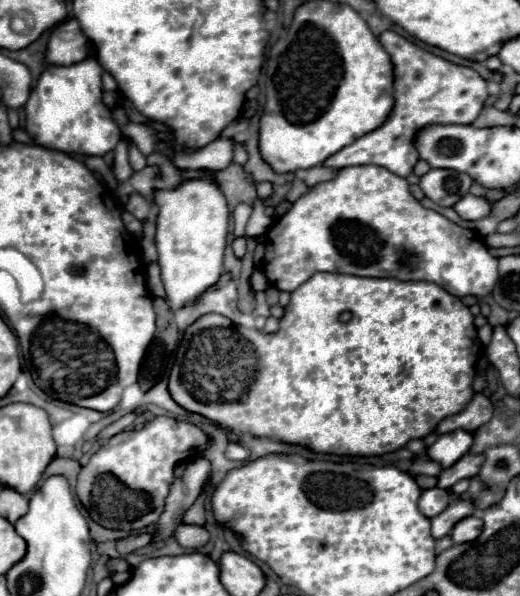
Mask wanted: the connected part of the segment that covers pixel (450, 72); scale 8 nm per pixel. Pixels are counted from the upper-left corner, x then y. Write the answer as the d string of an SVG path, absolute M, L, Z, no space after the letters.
M393 30L383 32L379 42L389 52L395 66L395 108L383 126L345 146L323 164L337 170L359 164L377 164L405 178L419 160L415 134L431 124L471 124L489 96L489 86L473 68L451 64Z

